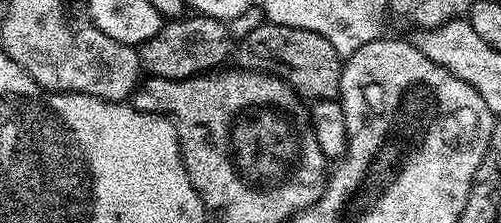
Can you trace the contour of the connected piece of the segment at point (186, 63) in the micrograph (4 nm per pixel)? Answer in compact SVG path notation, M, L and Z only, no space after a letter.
M201 16L179 17L167 21L152 36L152 40L137 47L138 65L151 78L196 78L207 72L214 72L226 57L232 54L232 38L227 23Z

